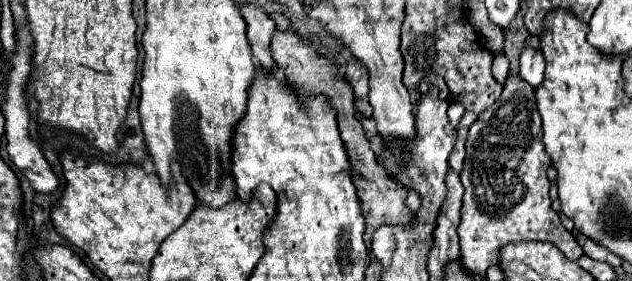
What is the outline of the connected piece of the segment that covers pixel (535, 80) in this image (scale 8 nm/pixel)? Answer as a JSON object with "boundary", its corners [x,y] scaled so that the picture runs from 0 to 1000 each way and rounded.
{"boundary":[[[837,160],[828,167],[824,181],[824,203],[821,203],[821,224],[824,224],[824,274],[840,302],[840,310],[850,310],[859,295],[859,253],[862,253],[862,210],[859,210],[859,189],[853,174],[843,174]]]}

